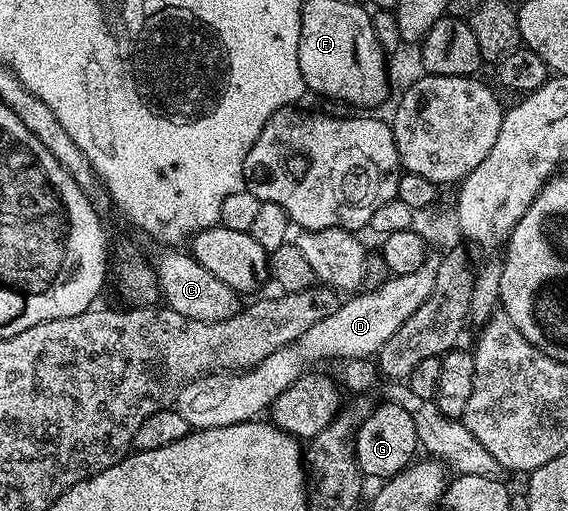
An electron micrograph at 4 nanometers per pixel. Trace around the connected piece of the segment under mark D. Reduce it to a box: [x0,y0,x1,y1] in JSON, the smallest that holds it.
[173,258,439,430]

